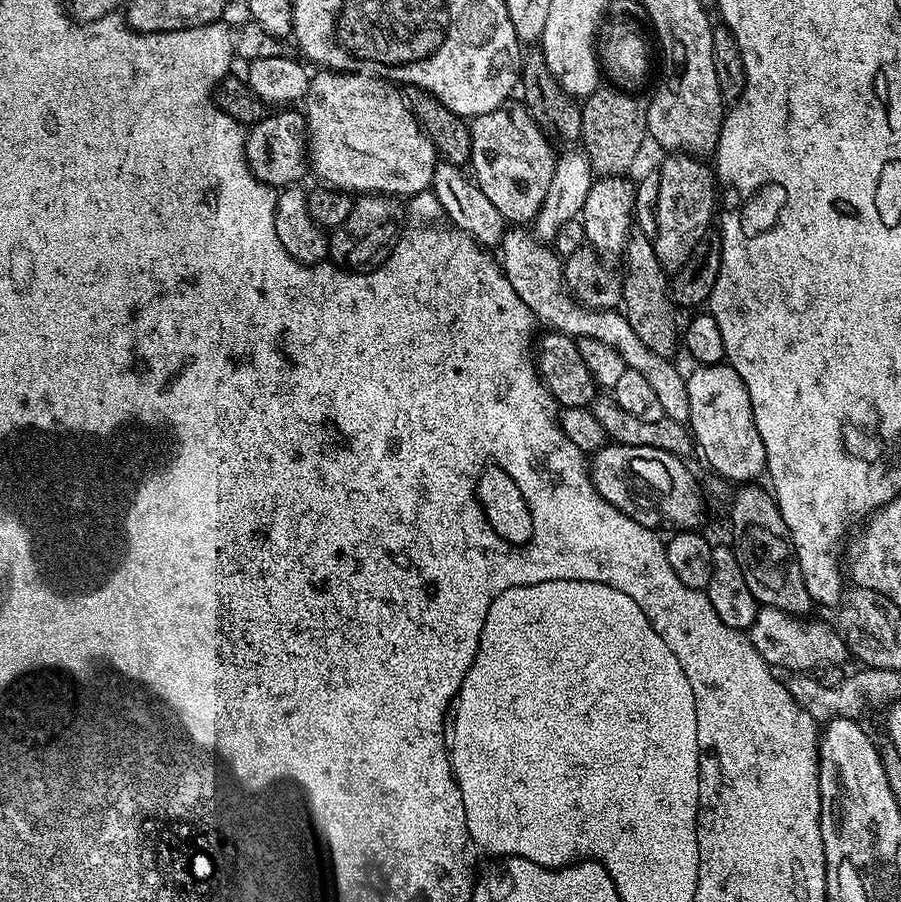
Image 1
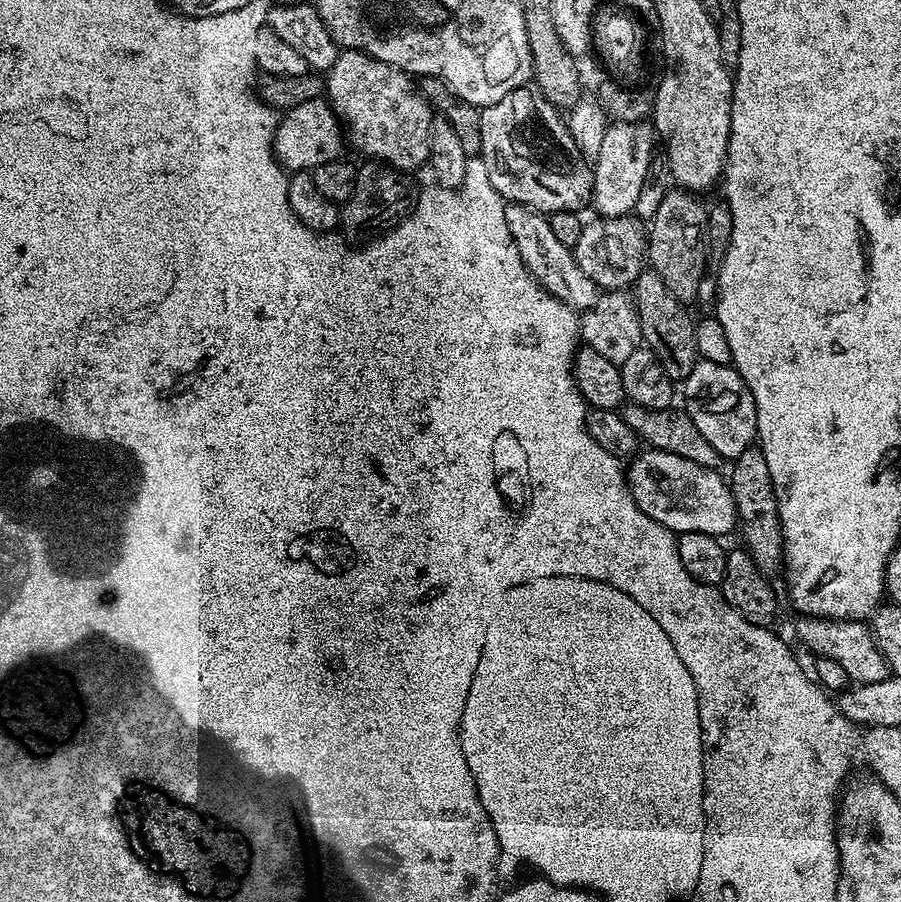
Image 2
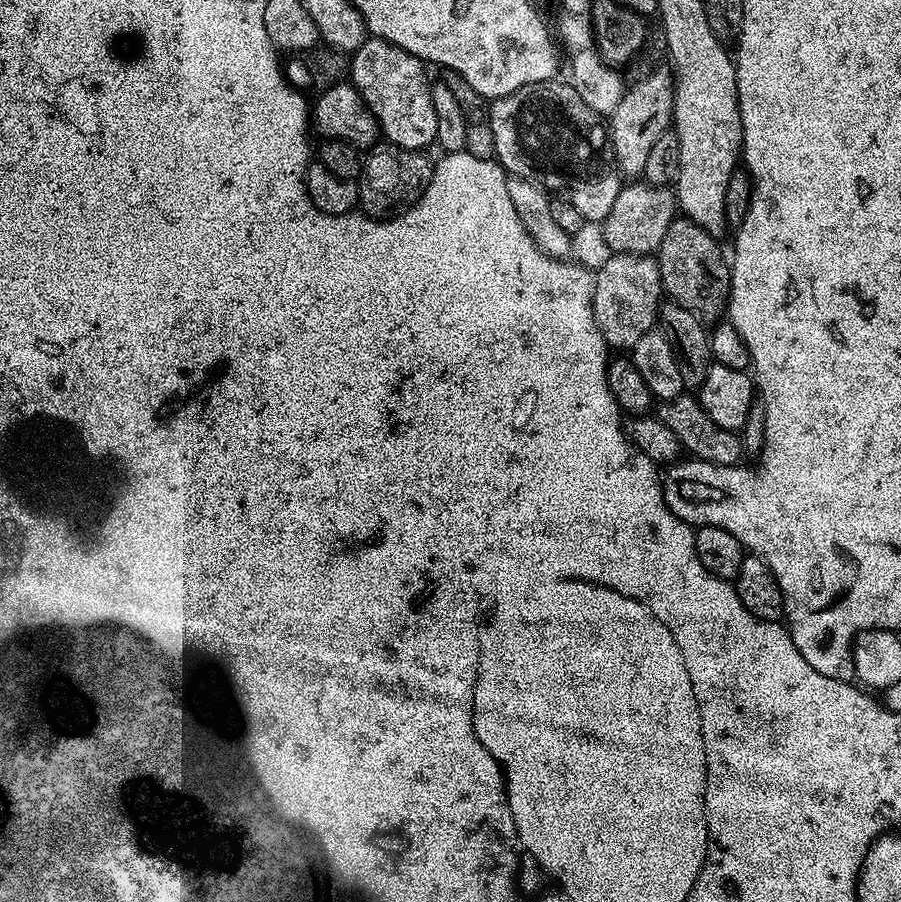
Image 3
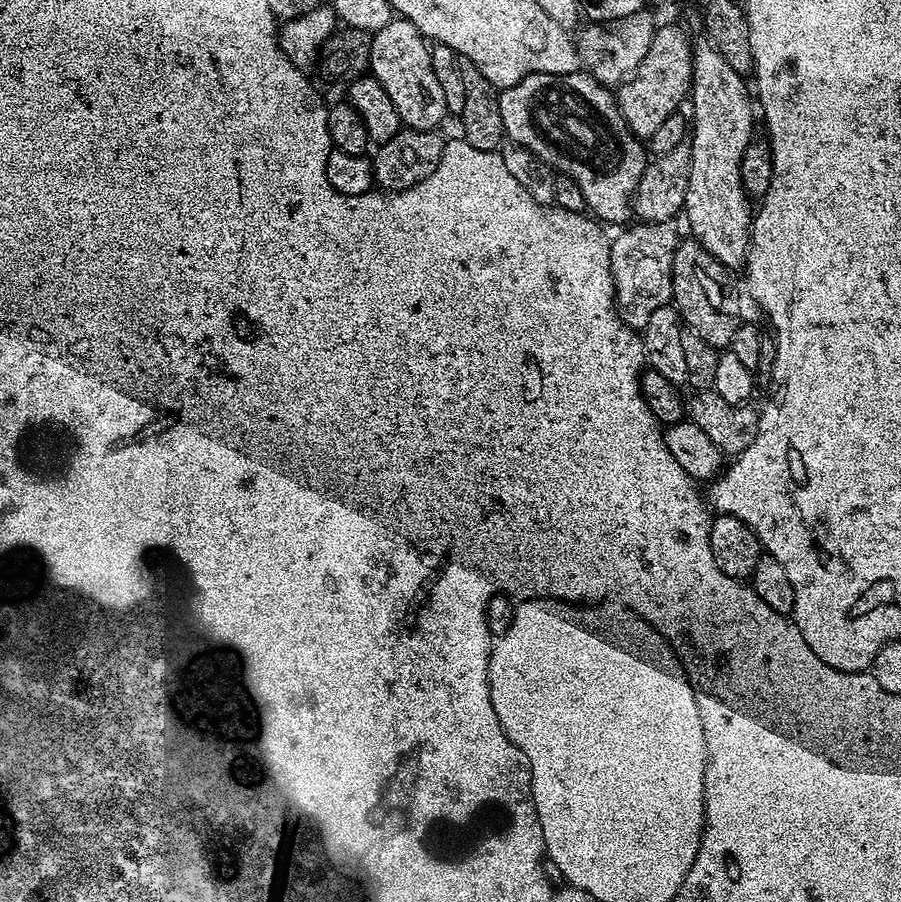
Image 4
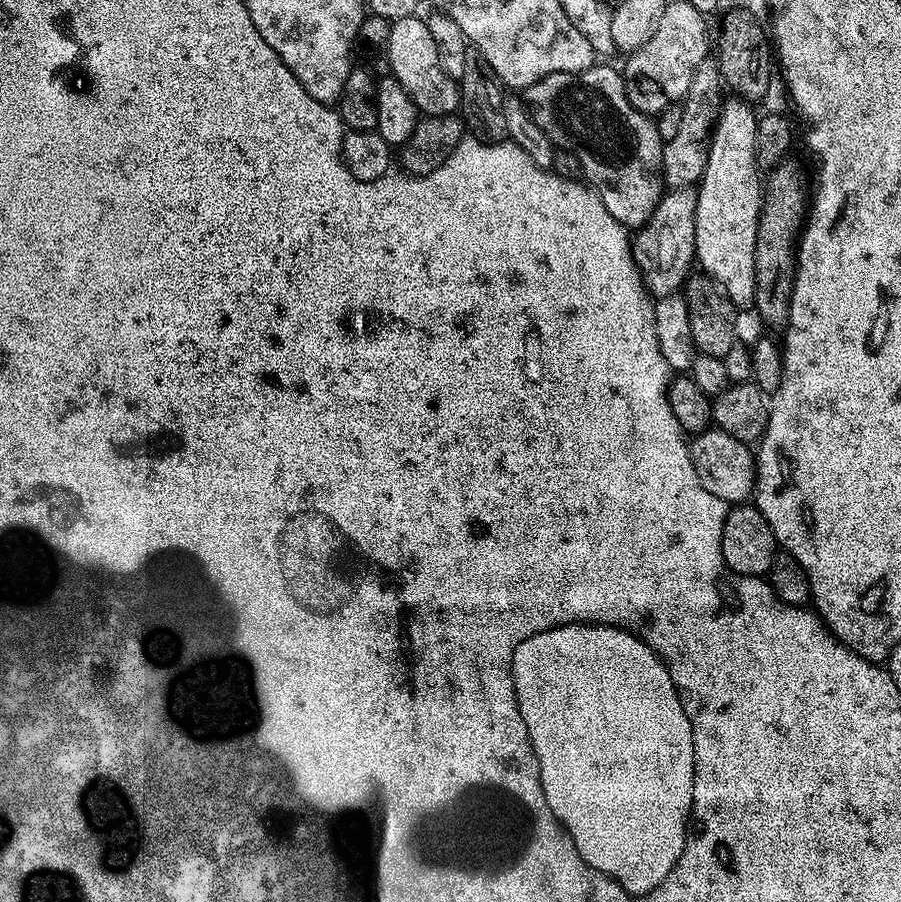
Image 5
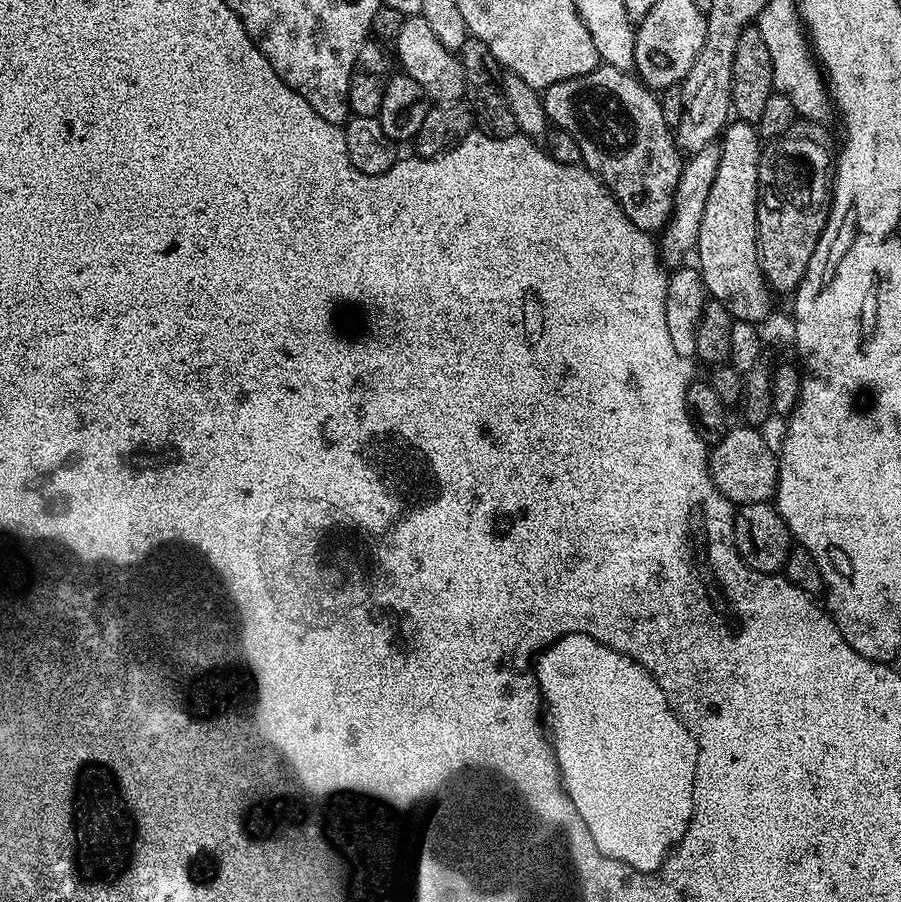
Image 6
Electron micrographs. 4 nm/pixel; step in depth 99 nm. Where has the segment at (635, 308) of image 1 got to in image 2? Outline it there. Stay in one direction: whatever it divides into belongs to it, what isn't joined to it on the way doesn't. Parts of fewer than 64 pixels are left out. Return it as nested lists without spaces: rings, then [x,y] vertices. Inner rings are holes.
[[[651,270],[641,272],[634,285],[634,299],[640,310],[640,325],[644,335],[643,343],[662,362],[666,374],[673,382],[682,382],[694,370],[697,362],[694,330],[696,320],[687,312],[685,301],[680,300]]]

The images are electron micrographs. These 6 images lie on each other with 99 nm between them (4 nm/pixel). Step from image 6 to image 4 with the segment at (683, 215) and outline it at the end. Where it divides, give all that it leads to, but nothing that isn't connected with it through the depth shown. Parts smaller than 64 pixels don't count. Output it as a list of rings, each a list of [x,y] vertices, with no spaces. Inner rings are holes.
[[[633,223],[625,227],[608,245],[614,307],[620,319],[633,330],[643,330],[650,322],[654,310],[665,307],[672,300],[672,267],[681,233],[676,233],[675,223]]]

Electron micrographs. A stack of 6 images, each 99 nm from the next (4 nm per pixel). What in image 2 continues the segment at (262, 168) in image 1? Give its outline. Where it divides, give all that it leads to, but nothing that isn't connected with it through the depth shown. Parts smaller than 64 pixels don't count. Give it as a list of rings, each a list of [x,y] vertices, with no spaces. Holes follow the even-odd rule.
[[[327,99],[302,102],[287,109],[276,125],[272,150],[276,159],[289,173],[306,172],[343,157],[346,152],[346,140],[342,135],[342,124]]]

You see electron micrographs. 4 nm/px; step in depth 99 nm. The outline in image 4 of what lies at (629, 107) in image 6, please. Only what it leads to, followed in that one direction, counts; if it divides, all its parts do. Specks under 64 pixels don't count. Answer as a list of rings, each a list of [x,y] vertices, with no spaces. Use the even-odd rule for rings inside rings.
[[[584,70],[565,76],[530,74],[522,78],[522,82],[503,89],[498,99],[504,135],[515,147],[530,150],[530,154],[549,164],[559,175],[573,179],[582,190],[582,198],[586,198],[587,211],[597,221],[605,225],[620,224],[616,226],[629,223],[633,215],[632,195],[644,173],[646,159],[644,160],[644,148],[640,145],[643,143],[624,125],[616,97],[609,89]]]

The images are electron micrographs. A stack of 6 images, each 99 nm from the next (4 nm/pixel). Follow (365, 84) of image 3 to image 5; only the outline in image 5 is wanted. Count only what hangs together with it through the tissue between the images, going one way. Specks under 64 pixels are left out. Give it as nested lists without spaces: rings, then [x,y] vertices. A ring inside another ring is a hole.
[[[413,14],[401,20],[391,21],[392,29],[388,35],[388,69],[396,81],[410,94],[411,103],[421,108],[424,116],[447,116],[460,107],[460,89],[457,81],[442,70],[438,62],[438,46],[430,35],[427,19]]]

